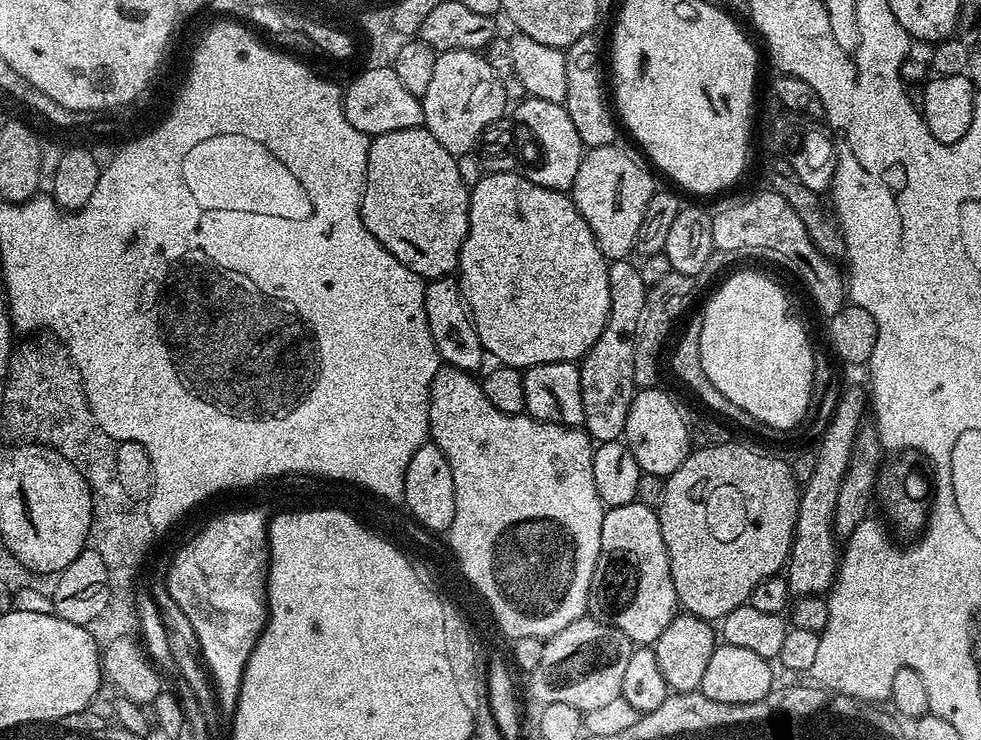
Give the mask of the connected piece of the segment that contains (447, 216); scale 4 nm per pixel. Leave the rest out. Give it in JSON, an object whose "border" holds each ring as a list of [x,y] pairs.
{"border":[[[427,128],[390,130],[390,134],[371,137],[360,203],[362,222],[385,249],[406,266],[406,270],[418,274],[421,280],[440,280],[444,276],[452,276],[459,269],[462,242],[468,233],[469,191],[470,185],[462,182],[462,174],[458,174],[456,157]]]}

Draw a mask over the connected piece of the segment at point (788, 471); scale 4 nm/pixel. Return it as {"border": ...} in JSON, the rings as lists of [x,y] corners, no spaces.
{"border":[[[735,442],[689,451],[682,466],[666,477],[658,509],[677,605],[692,616],[719,622],[730,610],[747,604],[754,586],[762,578],[777,575],[787,565],[792,536],[796,533],[801,491],[791,463],[780,456]]]}

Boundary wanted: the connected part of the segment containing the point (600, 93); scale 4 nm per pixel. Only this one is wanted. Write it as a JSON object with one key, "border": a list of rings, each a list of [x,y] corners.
{"border":[[[589,34],[571,44],[564,52],[564,57],[566,58],[566,98],[563,105],[570,114],[570,119],[574,121],[578,138],[582,138],[585,149],[617,143],[618,120],[610,103],[610,88],[606,83],[605,45],[604,48],[600,45],[596,34]]]}

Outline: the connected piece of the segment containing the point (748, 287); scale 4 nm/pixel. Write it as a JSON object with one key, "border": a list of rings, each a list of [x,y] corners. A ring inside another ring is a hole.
{"border":[[[760,272],[734,273],[709,298],[708,305],[702,309],[701,360],[706,377],[725,398],[766,426],[792,430],[803,422],[812,404],[812,379],[816,361],[814,347],[808,341],[803,326],[792,317],[783,290]]]}

